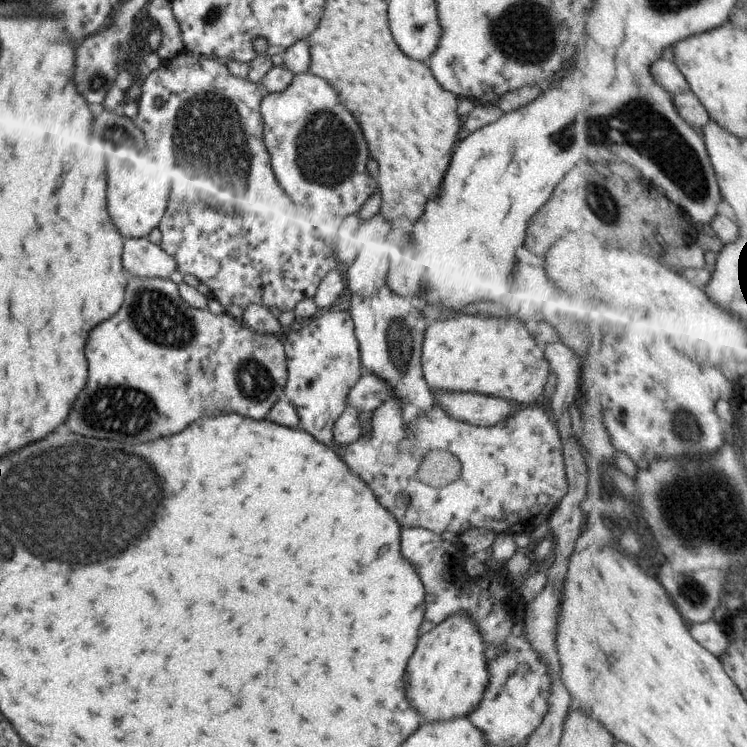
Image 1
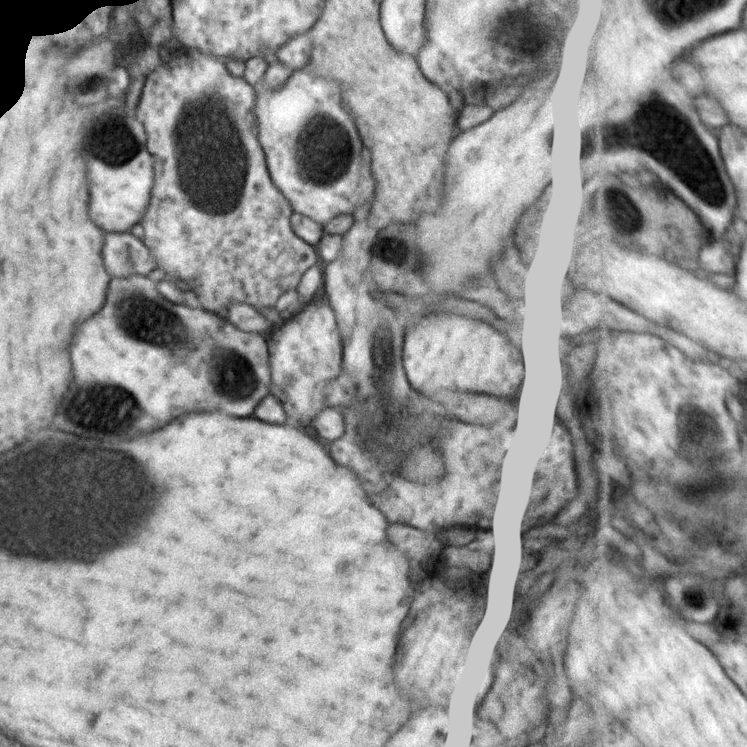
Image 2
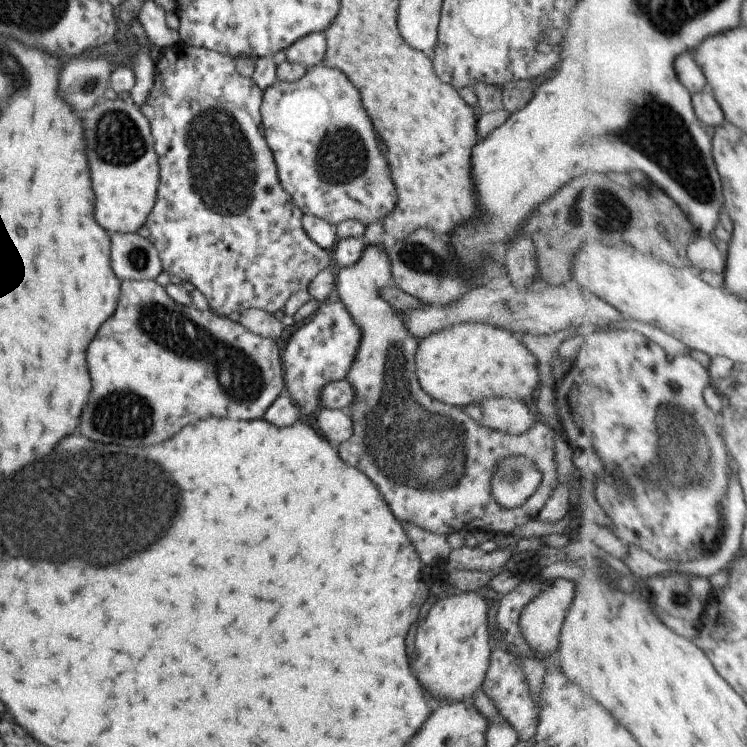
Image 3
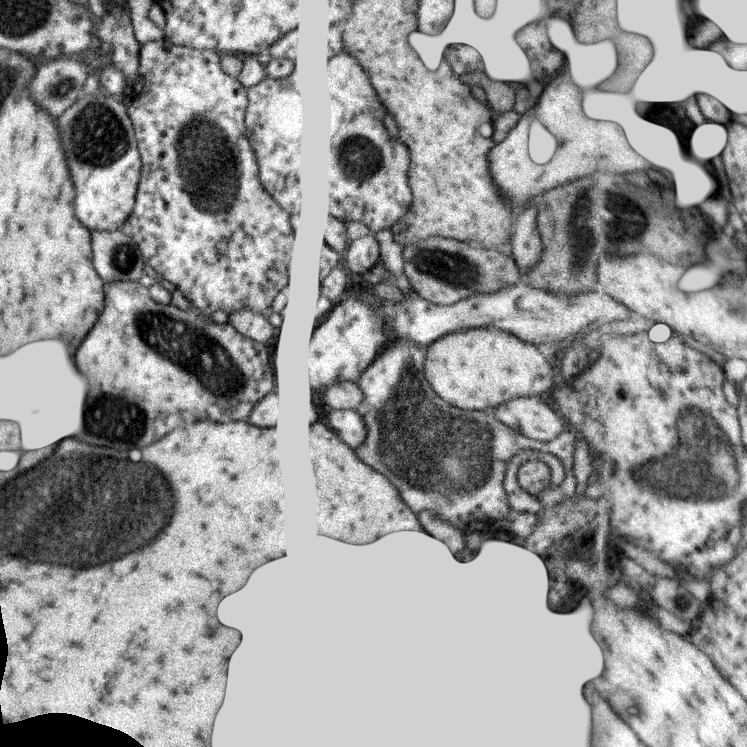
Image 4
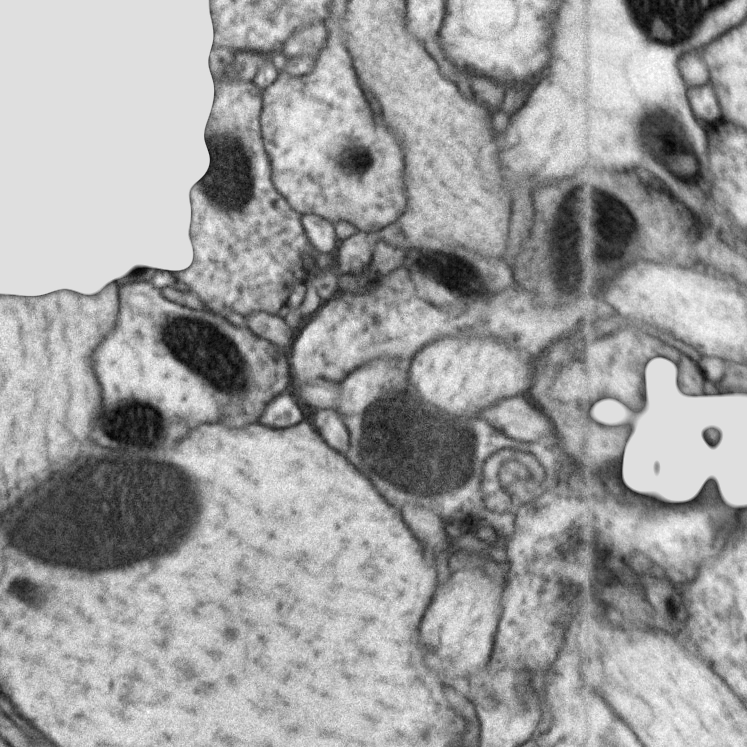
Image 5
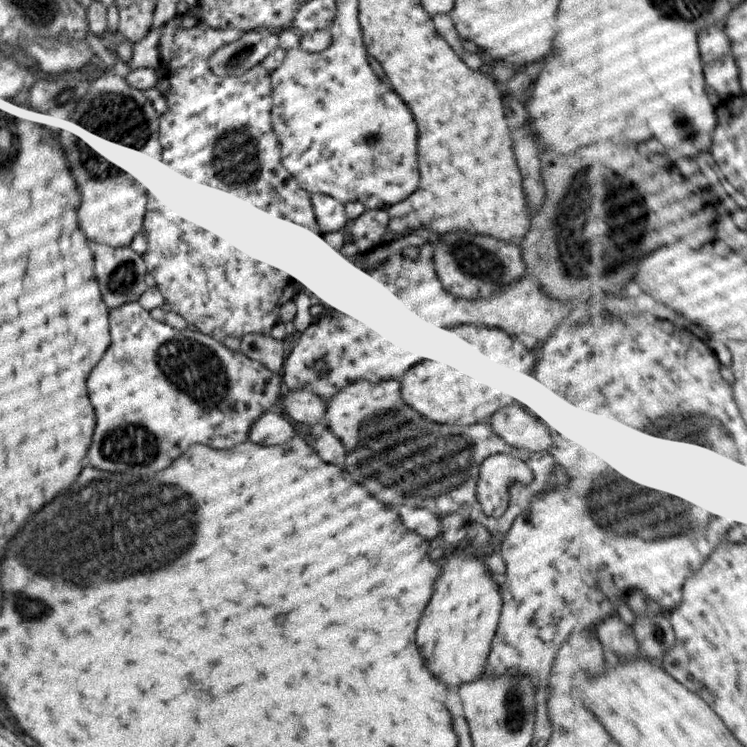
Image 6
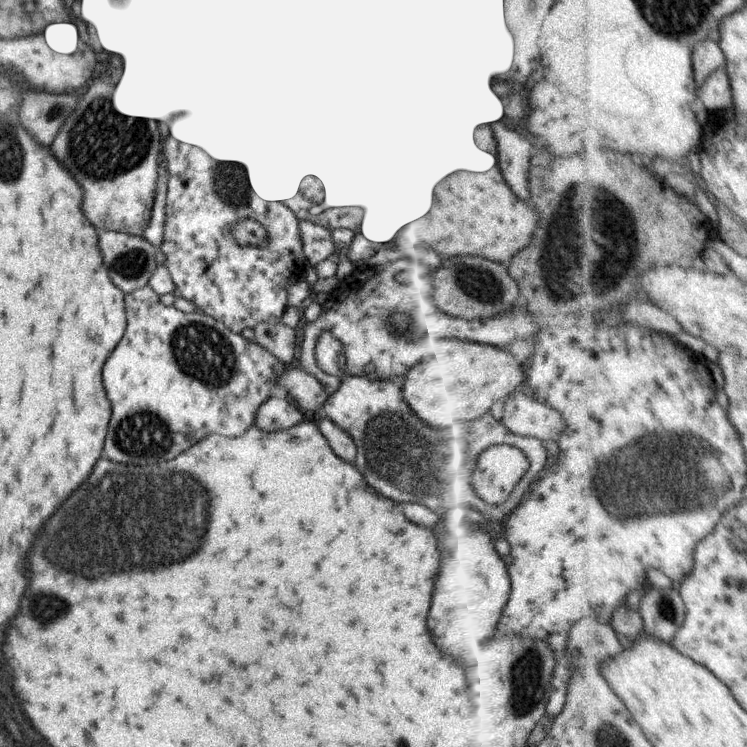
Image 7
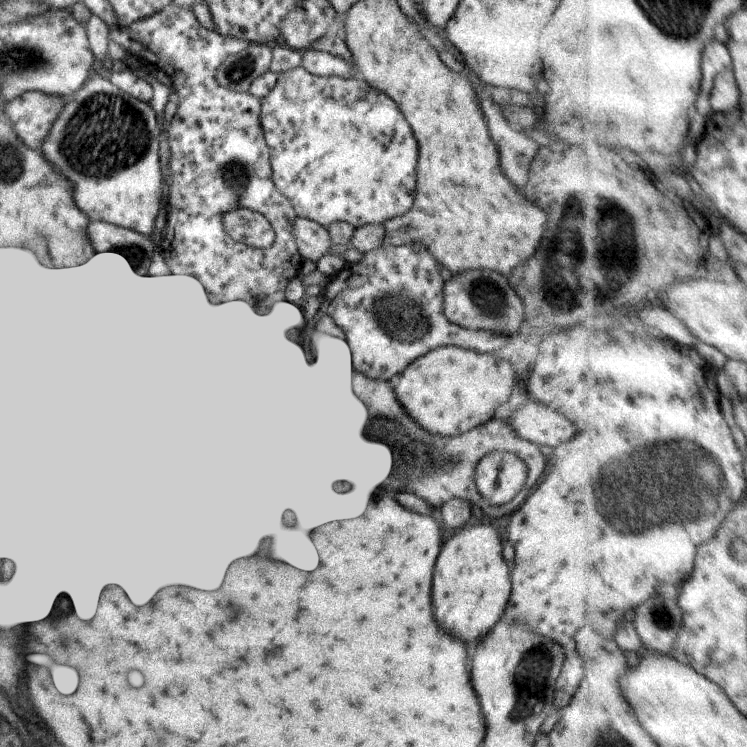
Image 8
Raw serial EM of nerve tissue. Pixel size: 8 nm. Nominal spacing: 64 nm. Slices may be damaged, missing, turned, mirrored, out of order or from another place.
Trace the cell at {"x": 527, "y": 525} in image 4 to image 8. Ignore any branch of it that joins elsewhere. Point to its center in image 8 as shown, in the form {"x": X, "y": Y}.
{"x": 399, "y": 455}

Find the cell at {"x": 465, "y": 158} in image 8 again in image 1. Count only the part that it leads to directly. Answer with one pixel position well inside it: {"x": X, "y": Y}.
{"x": 411, "y": 124}

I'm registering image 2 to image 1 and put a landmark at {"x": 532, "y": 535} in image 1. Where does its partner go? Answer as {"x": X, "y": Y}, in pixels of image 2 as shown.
{"x": 538, "y": 536}

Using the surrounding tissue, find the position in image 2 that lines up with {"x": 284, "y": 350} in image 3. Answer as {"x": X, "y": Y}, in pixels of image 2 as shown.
{"x": 274, "y": 348}

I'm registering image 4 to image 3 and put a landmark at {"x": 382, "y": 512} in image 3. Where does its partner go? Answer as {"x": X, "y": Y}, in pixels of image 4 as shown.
{"x": 399, "y": 512}

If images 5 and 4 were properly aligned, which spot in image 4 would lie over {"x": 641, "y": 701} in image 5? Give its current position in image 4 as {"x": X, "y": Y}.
{"x": 644, "y": 701}

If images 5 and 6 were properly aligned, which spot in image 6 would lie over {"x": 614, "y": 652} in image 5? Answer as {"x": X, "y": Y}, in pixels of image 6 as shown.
{"x": 604, "y": 673}

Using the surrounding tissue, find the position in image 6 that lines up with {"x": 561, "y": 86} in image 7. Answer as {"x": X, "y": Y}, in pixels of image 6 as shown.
{"x": 573, "y": 69}

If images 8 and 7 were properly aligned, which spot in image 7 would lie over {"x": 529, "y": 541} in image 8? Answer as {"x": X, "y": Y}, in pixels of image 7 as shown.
{"x": 528, "y": 536}

